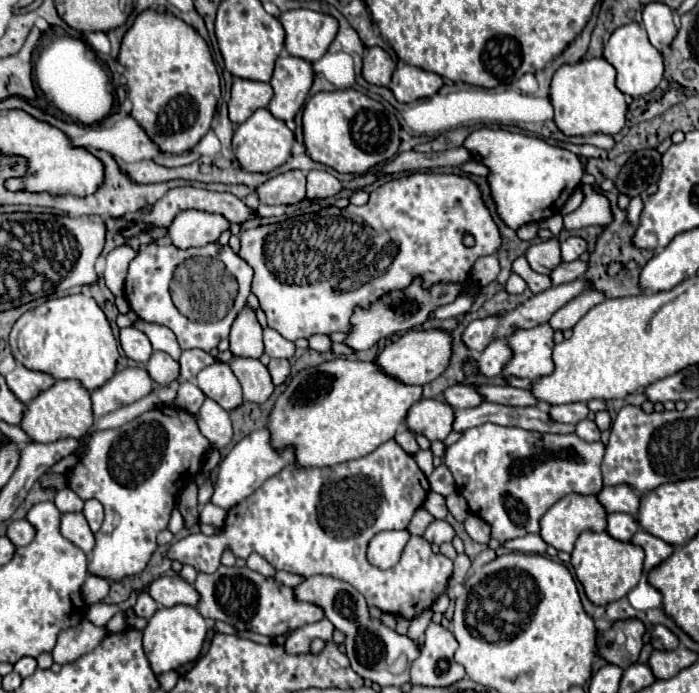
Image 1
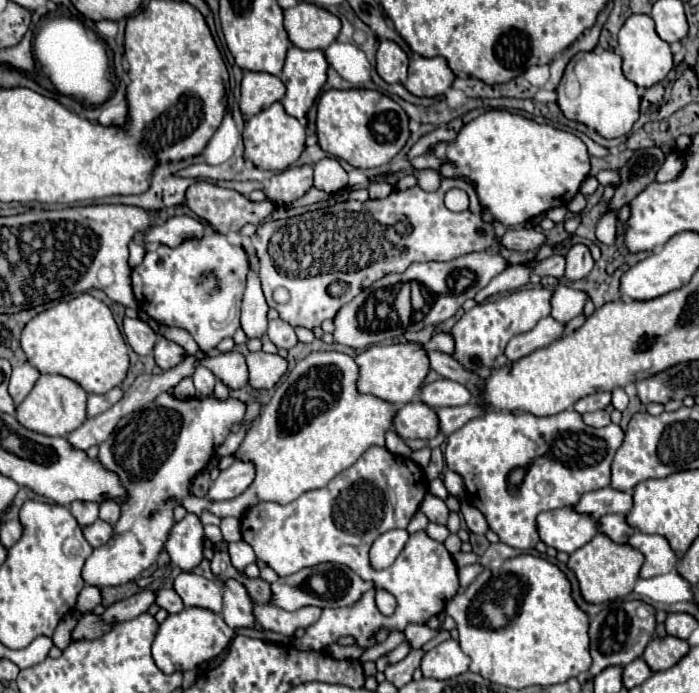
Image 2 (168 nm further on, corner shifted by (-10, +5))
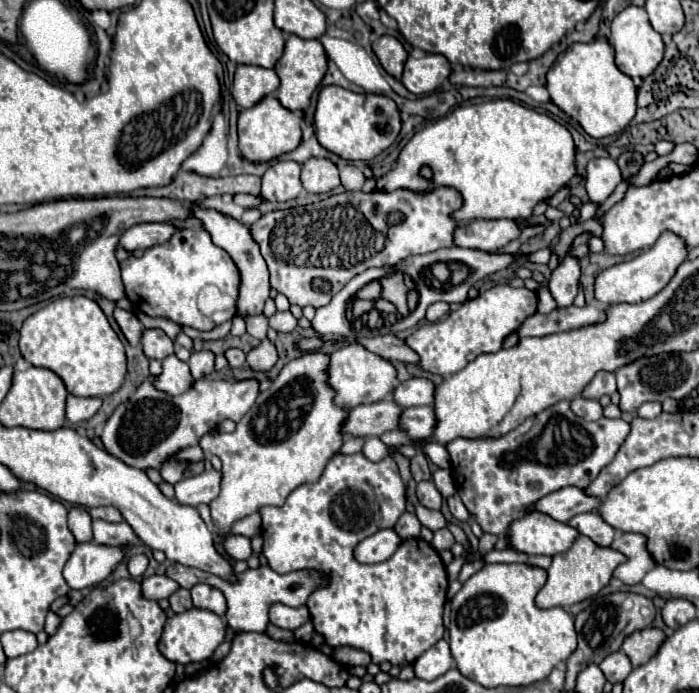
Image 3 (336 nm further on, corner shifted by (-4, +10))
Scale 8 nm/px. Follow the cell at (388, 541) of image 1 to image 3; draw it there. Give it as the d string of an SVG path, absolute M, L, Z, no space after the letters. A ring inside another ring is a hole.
M378 530L376 534L364 538L356 550L354 556L358 562L362 564L376 564L376 562L384 562L388 560L396 548L400 546L400 536L396 534L396 530Z

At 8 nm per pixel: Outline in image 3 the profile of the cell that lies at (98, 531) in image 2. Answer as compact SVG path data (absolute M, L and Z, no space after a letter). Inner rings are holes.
M94 520L92 522L92 534L96 544L110 544L110 546L132 546L138 542L134 530L126 522L104 522Z

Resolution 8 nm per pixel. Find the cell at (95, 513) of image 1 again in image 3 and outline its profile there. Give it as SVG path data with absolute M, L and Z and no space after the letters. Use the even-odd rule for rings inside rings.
M112 506L92 508L90 514L92 514L92 518L100 518L100 520L106 520L106 522L122 522L124 520L122 514L116 508L112 508Z

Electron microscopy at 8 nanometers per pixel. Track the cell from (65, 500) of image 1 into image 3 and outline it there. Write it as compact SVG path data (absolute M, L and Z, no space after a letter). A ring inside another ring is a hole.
M72 508L68 512L68 526L76 538L76 542L92 542L92 528L90 528L90 512L86 508Z

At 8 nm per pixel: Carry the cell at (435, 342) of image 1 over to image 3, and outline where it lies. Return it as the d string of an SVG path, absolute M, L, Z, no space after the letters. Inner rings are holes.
M350 342L336 352L332 352L332 362L328 368L332 388L336 390L336 404L344 408L354 408L358 404L372 404L390 396L398 384L398 372L390 360L372 354L360 342Z

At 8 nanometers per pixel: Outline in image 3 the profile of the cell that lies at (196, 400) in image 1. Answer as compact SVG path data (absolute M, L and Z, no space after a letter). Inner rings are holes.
M206 350L192 352L188 366L190 366L192 378L194 380L200 380L200 378L212 374L212 370L214 370L214 354L212 352L206 352Z

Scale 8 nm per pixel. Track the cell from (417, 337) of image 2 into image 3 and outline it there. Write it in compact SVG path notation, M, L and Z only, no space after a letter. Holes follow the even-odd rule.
M436 302L434 304L432 304L426 312L426 316L425 318L429 321L429 322L435 322L437 321L440 317L442 317L443 315L449 313L450 311L450 306L449 304L445 303L445 302Z

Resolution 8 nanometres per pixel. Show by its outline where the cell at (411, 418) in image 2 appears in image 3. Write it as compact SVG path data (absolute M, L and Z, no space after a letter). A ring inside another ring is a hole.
M380 400L368 406L356 406L350 410L344 432L352 436L380 436L390 430L400 428L402 406L390 400Z

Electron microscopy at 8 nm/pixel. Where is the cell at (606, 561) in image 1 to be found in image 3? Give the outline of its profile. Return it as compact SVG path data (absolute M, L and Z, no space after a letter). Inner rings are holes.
M578 536L570 550L566 550L564 554L554 556L554 560L552 560L552 564L548 568L548 582L538 592L536 604L540 608L554 608L554 606L570 608L572 604L582 602L582 600L594 596L594 594L598 594L612 580L614 570L620 564L624 564L626 560L628 558L624 554L620 554L618 550L598 546L588 536Z

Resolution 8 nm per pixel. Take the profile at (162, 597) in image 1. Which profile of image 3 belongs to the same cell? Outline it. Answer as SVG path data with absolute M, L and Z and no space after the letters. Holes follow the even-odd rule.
M196 584L190 588L192 594L192 604L196 608L204 608L204 610L212 610L218 616L224 616L226 612L226 600L222 596L220 590L208 586L208 584Z

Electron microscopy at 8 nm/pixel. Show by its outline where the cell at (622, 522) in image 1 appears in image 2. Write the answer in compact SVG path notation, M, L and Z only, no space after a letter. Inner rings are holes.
M602 515L598 519L598 531L620 545L626 543L628 537L634 533L634 529L626 523L624 515Z

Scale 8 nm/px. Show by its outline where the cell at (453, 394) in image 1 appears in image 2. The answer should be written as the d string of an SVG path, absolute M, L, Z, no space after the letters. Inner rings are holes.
M440 379L440 381L428 383L420 389L420 401L432 409L468 405L470 399L472 399L470 389L466 389L462 383L456 383L450 379Z

